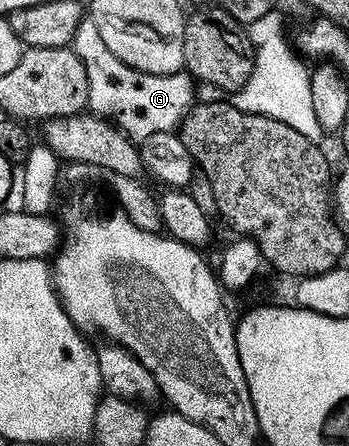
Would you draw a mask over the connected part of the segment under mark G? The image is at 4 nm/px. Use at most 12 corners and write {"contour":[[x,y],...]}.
{"contour":[[89,16],[71,47],[88,111],[135,142],[174,131],[194,105],[188,72],[135,70]]}

